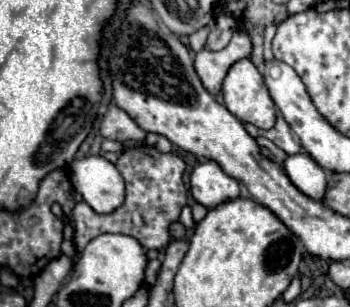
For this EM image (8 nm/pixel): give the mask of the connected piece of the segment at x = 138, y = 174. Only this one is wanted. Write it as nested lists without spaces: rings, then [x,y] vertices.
[[[142,144],[142,146],[126,148],[118,158],[116,168],[126,182],[126,200],[120,208],[116,208],[110,214],[96,214],[86,202],[76,202],[70,212],[70,220],[74,226],[74,244],[78,254],[92,238],[106,232],[134,236],[146,250],[152,248],[160,250],[164,244],[168,246],[170,242],[168,226],[180,218],[180,210],[188,200],[188,190],[182,180],[186,168],[182,158],[174,152],[162,154],[156,148]]]

